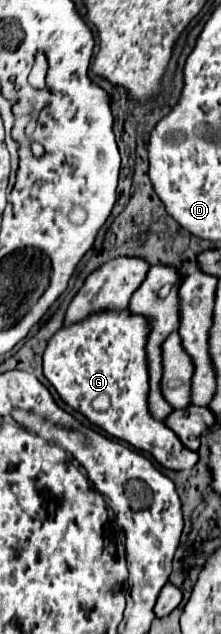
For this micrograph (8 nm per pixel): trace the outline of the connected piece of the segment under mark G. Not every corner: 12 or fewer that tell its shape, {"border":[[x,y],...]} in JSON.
{"border":[[140,315],[62,327],[44,375],[66,405],[164,469],[198,453],[146,409]]}

